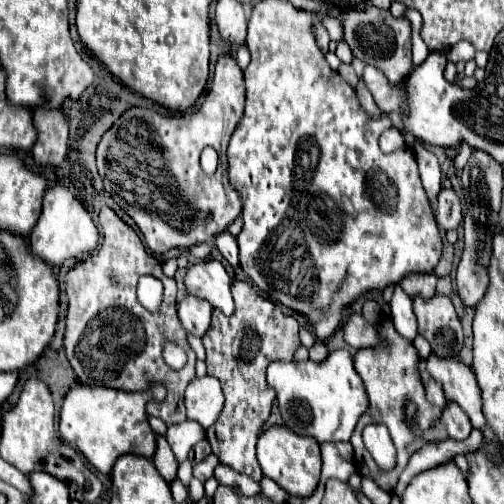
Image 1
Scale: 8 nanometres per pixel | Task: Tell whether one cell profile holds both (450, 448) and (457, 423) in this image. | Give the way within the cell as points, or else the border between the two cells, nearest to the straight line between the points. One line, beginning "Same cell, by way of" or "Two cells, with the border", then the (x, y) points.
Two cells, with the border (447, 437), (456, 439), (457, 441), (465, 440), (469, 437), (473, 427)

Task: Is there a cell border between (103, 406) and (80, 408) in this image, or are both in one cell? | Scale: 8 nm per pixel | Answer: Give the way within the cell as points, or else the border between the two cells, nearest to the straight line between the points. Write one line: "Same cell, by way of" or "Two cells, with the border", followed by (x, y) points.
Same cell, by way of (94, 412)

